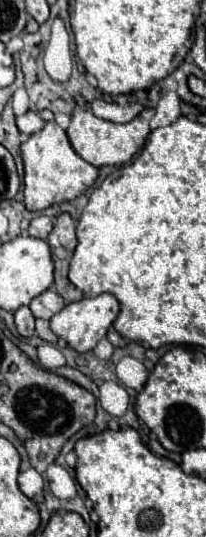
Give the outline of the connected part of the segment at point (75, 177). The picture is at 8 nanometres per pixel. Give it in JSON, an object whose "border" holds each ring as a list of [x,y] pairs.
{"border":[[[54,121],[46,123],[44,129],[32,133],[20,145],[20,151],[24,159],[24,205],[28,211],[38,213],[56,203],[72,201],[88,187],[92,187],[98,177],[98,169],[76,155],[66,131],[60,129]]]}

